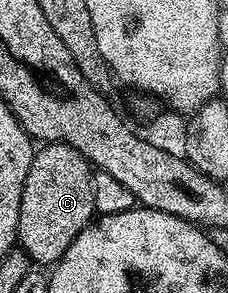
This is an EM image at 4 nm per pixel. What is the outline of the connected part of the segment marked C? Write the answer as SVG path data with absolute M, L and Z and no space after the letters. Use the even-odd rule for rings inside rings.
M43 143L36 150L33 161L29 165L29 173L23 182L21 193L21 213L19 214L19 233L17 243L21 250L31 258L32 264L54 265L69 249L69 245L87 227L97 212L93 205L93 168L87 158L67 143Z

